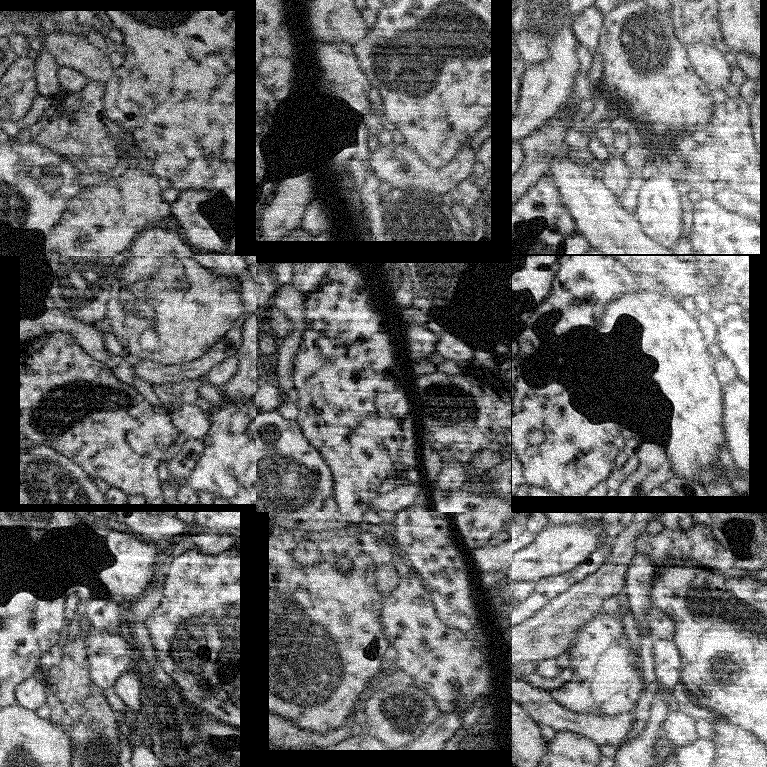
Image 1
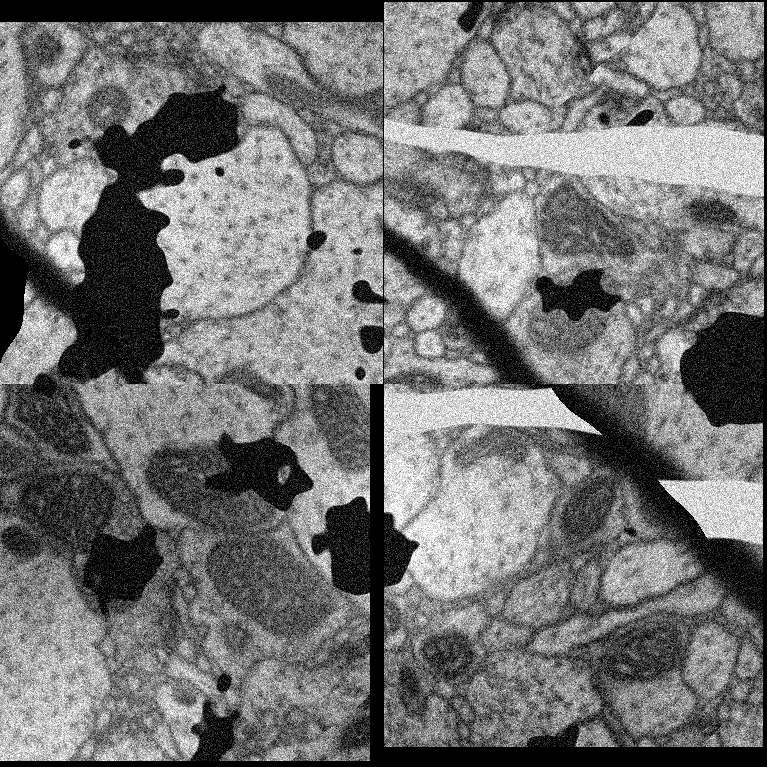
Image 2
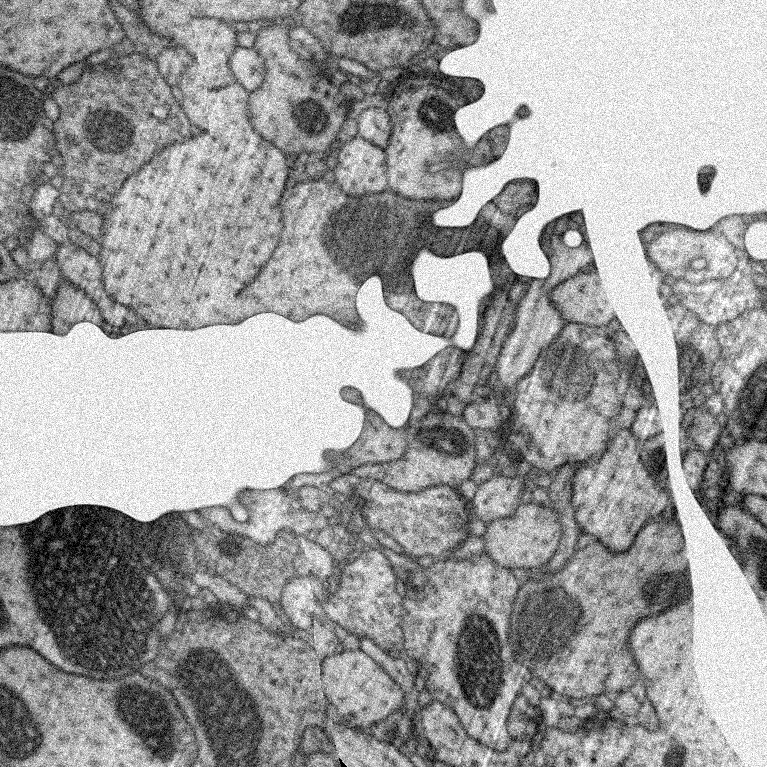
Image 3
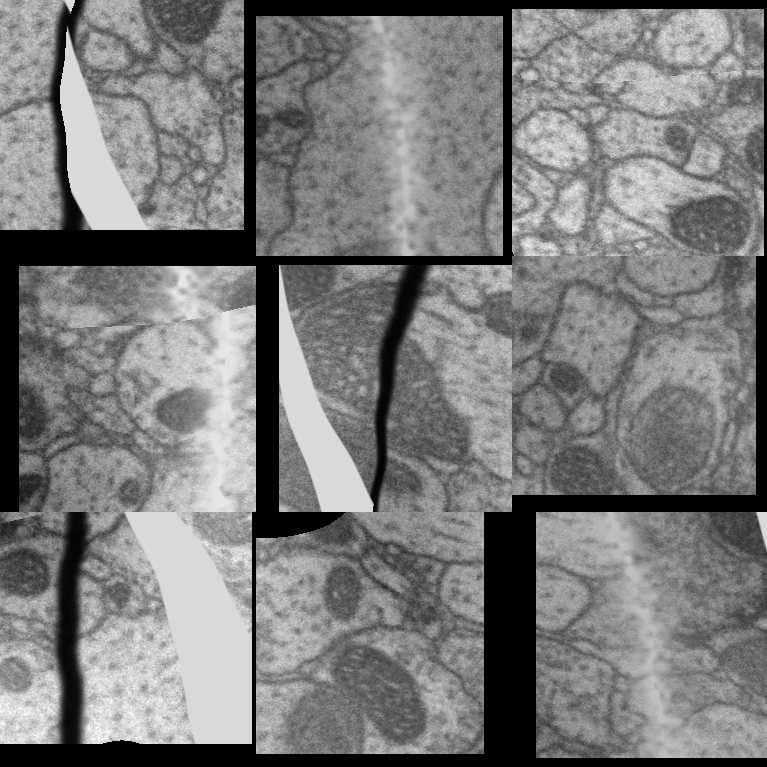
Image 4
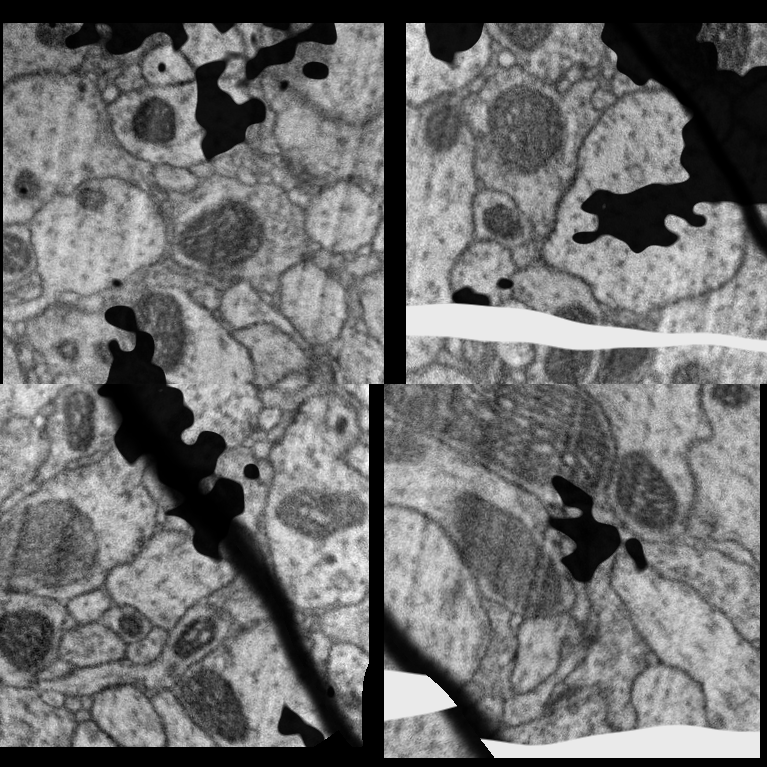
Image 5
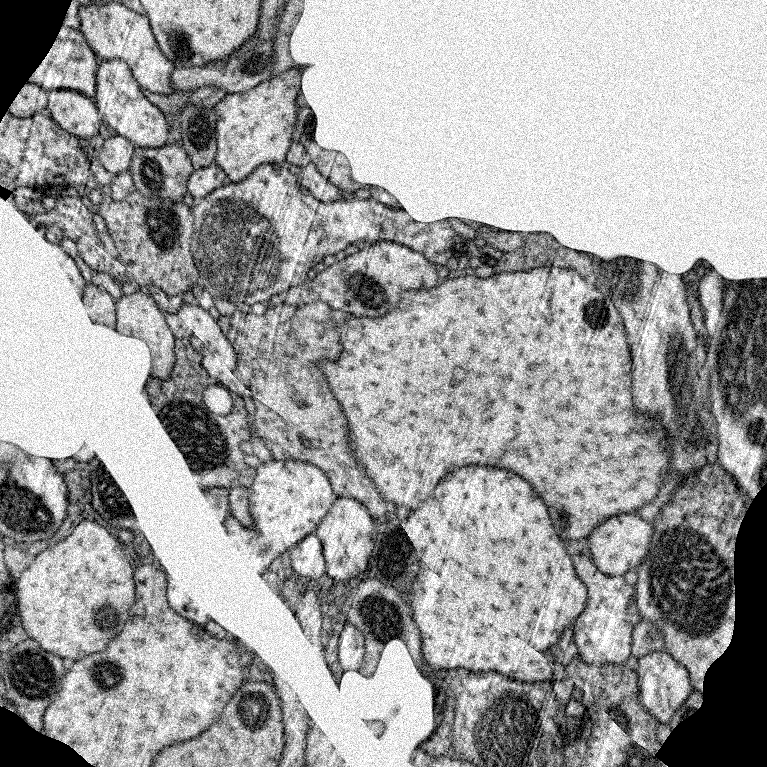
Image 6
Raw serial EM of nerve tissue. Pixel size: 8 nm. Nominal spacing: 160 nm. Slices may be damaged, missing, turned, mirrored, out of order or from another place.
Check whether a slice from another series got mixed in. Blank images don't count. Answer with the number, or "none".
1

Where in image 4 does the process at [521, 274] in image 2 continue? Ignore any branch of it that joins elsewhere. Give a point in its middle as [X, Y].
[670, 268]

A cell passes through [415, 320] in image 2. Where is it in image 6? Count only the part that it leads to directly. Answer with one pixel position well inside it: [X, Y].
[201, 181]

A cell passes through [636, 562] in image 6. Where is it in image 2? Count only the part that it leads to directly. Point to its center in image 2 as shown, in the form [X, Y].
[361, 158]

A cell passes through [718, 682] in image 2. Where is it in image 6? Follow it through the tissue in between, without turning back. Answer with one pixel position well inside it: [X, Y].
[144, 332]

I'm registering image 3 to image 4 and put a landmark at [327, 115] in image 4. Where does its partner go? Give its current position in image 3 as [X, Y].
[375, 423]

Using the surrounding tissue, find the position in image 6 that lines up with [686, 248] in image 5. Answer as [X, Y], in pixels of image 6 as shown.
[453, 526]

